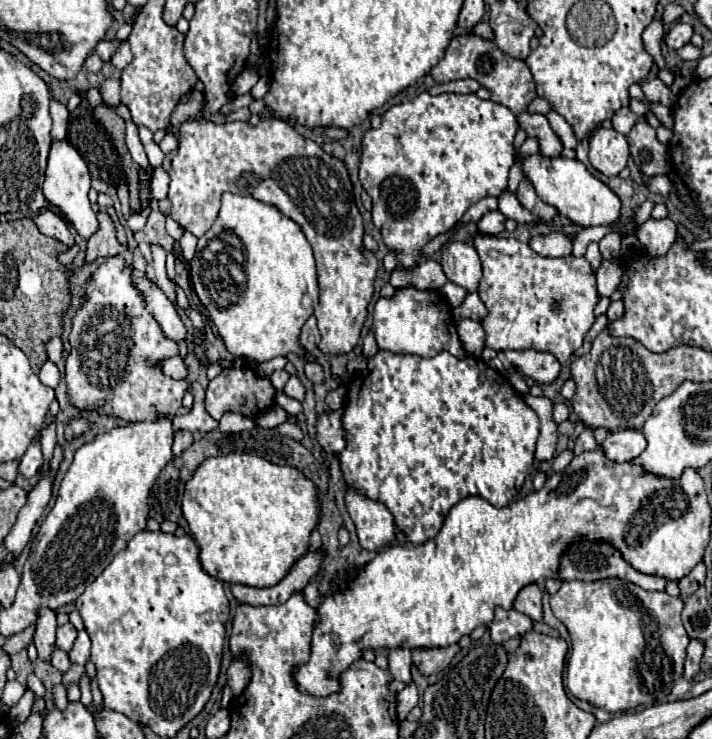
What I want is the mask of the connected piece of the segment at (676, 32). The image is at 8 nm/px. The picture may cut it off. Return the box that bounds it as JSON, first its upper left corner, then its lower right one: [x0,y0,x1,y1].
[666,23,694,49]

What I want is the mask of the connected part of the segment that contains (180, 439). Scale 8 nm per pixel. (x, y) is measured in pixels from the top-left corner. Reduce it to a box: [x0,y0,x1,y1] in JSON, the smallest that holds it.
[172,431,194,457]

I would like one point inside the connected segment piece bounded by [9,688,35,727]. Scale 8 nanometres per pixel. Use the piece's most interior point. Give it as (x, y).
(18, 714)

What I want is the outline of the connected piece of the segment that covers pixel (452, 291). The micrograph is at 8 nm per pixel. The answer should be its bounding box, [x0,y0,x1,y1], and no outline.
[442,283,466,305]

